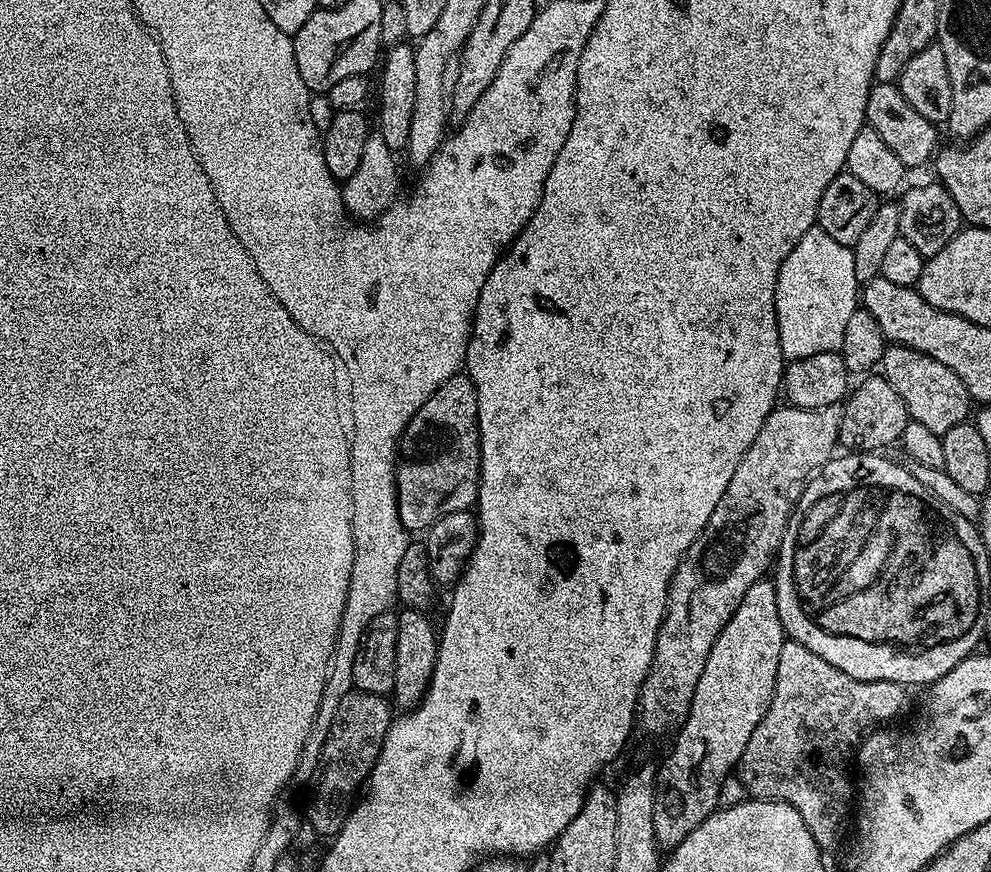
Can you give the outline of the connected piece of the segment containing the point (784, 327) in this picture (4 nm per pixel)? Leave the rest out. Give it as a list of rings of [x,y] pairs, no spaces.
[[[813,226],[798,238],[798,246],[786,254],[782,270],[778,274],[776,287],[776,317],[778,318],[778,338],[782,342],[785,361],[810,358],[810,354],[839,352],[842,334],[846,331],[846,321],[858,307],[858,281],[854,274],[854,254],[851,247],[842,242],[834,242],[826,230]]]

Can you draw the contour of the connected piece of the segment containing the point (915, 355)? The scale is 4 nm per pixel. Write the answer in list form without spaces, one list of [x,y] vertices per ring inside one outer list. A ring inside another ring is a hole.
[[[889,343],[879,367],[884,379],[890,382],[890,386],[894,386],[894,390],[898,390],[898,398],[906,402],[906,410],[913,421],[943,434],[950,430],[950,426],[958,426],[969,419],[968,411],[974,408],[974,401],[968,395],[966,386],[962,386],[962,378],[958,378],[950,366],[942,366],[942,362],[913,348]]]

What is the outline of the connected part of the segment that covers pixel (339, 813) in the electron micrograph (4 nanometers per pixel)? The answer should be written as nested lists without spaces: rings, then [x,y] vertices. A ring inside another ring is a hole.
[[[353,690],[346,694],[346,698],[342,698],[342,702],[338,702],[334,722],[330,722],[326,742],[322,742],[318,766],[306,785],[308,801],[302,804],[307,827],[309,824],[318,835],[331,838],[340,833],[344,819],[352,811],[354,801],[382,750],[382,742],[393,719],[393,705],[383,695]]]

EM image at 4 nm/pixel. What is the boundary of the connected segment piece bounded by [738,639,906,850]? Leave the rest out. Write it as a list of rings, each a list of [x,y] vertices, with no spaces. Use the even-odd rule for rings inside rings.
[[[785,639],[772,701],[762,722],[758,722],[754,734],[750,734],[750,742],[746,742],[738,765],[745,793],[757,800],[781,800],[794,806],[794,810],[802,814],[802,822],[806,822],[810,834],[814,834],[816,845],[821,850],[834,847],[848,812],[848,795],[854,792],[853,785],[852,788],[848,785],[847,774],[836,764],[843,762],[844,752],[859,749],[864,737],[879,725],[876,724],[879,720],[892,720],[903,710],[904,692],[906,688],[902,684],[850,678],[850,674],[842,674],[838,666],[830,666],[826,658],[818,658],[814,650],[806,650],[806,646]]]

